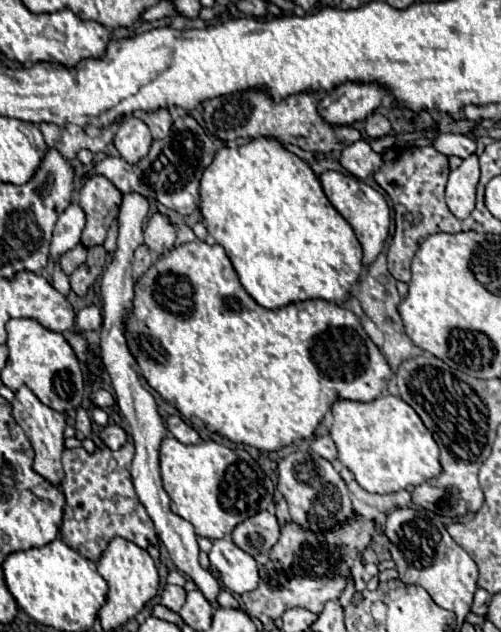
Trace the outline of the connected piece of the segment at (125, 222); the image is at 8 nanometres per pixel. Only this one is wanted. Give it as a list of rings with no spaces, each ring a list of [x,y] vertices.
[[[126,194],[124,200],[122,200],[122,206],[120,206],[118,248],[112,254],[112,262],[104,270],[104,276],[102,276],[102,302],[104,302],[104,322],[102,322],[102,334],[100,334],[102,362],[104,362],[104,366],[106,366],[106,370],[112,378],[116,398],[118,398],[118,406],[120,406],[124,418],[130,424],[130,436],[132,436],[134,448],[136,448],[130,474],[132,474],[132,480],[134,480],[134,490],[138,494],[138,500],[148,510],[148,514],[154,522],[156,534],[162,540],[162,544],[166,546],[166,550],[168,550],[172,562],[176,564],[176,568],[182,574],[186,574],[188,578],[192,578],[194,584],[204,594],[204,598],[212,606],[216,606],[216,600],[218,600],[218,594],[222,592],[222,588],[220,588],[218,580],[210,574],[210,570],[206,570],[198,564],[198,552],[200,550],[198,550],[194,526],[170,510],[170,496],[166,494],[166,490],[162,486],[160,466],[158,466],[158,450],[160,450],[160,442],[162,442],[162,438],[166,436],[168,430],[166,430],[164,420],[160,418],[160,414],[156,410],[156,402],[154,402],[152,394],[142,386],[142,380],[138,378],[134,358],[132,358],[132,354],[126,346],[126,340],[124,340],[124,314],[128,312],[128,306],[132,306],[132,294],[134,294],[132,254],[134,254],[136,246],[140,246],[140,242],[144,242],[142,226],[144,226],[146,216],[148,216],[146,198],[140,198],[140,194]]]

